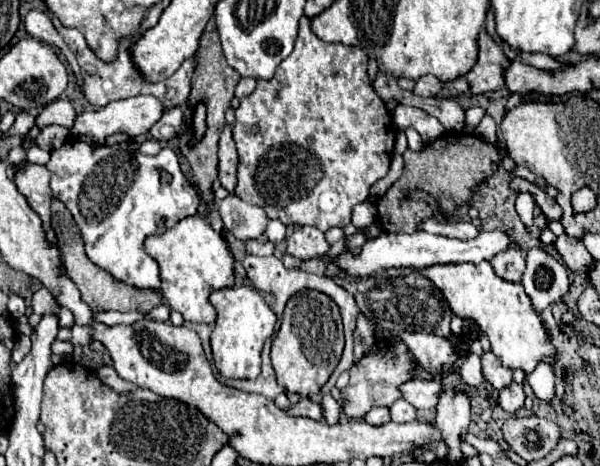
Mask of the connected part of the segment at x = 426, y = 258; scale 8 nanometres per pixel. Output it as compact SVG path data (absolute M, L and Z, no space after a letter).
M415 231L411 235L405 233L381 233L379 237L367 241L361 247L361 253L353 253L351 249L341 251L333 263L343 269L347 275L355 277L355 279L363 279L363 277L371 277L371 275L379 275L381 271L387 269L425 269L437 263L481 263L483 259L491 259L495 253L507 249L507 247L515 247L509 237L505 233L497 233L497 231L489 231L489 233L479 233L475 239L471 241L457 241L457 239L449 239L449 237L441 237L441 235L431 235L425 231Z

